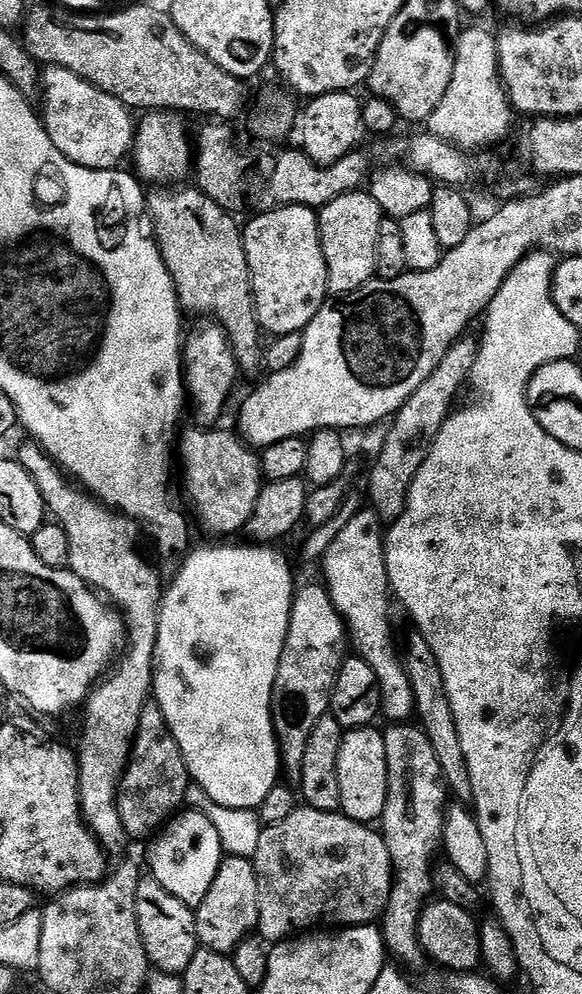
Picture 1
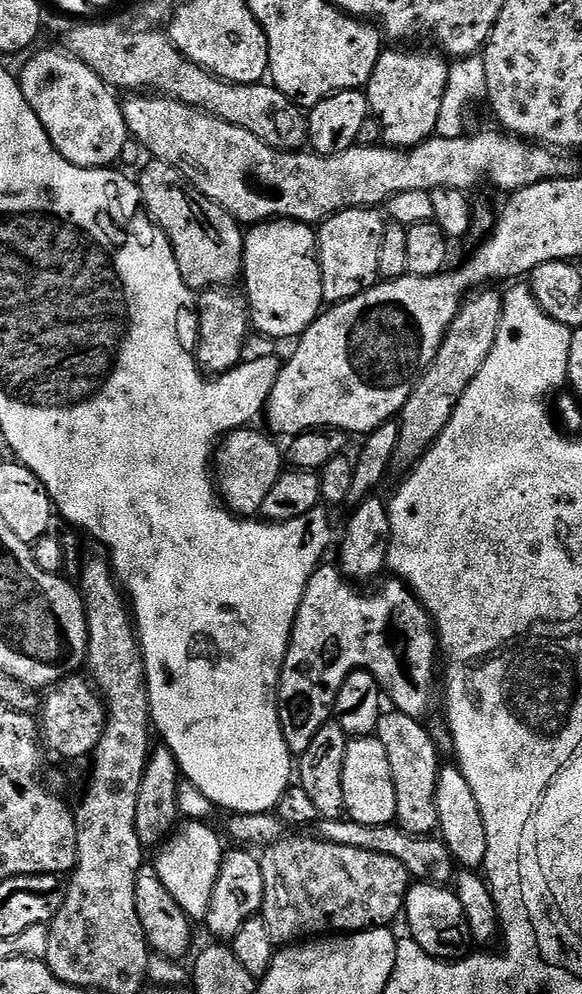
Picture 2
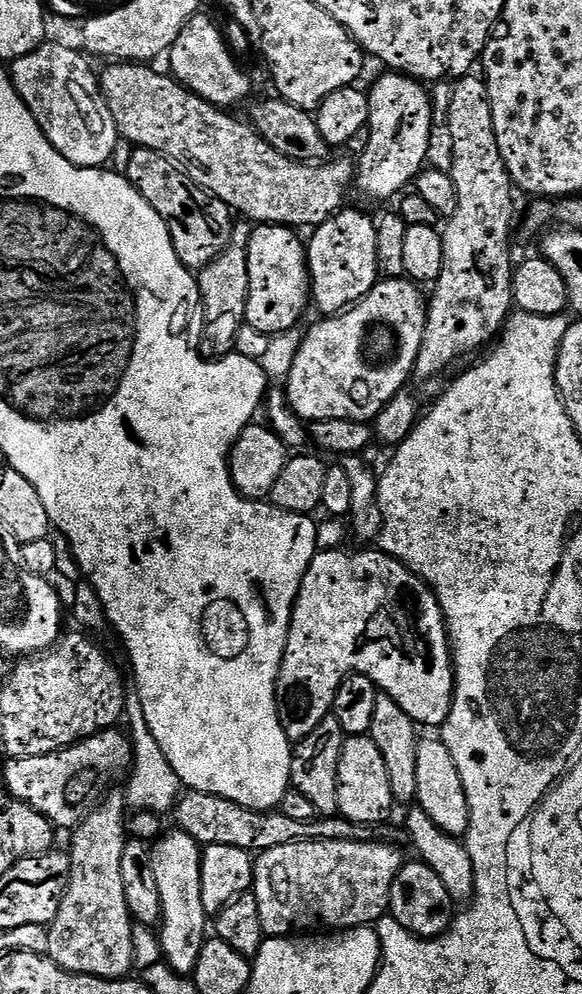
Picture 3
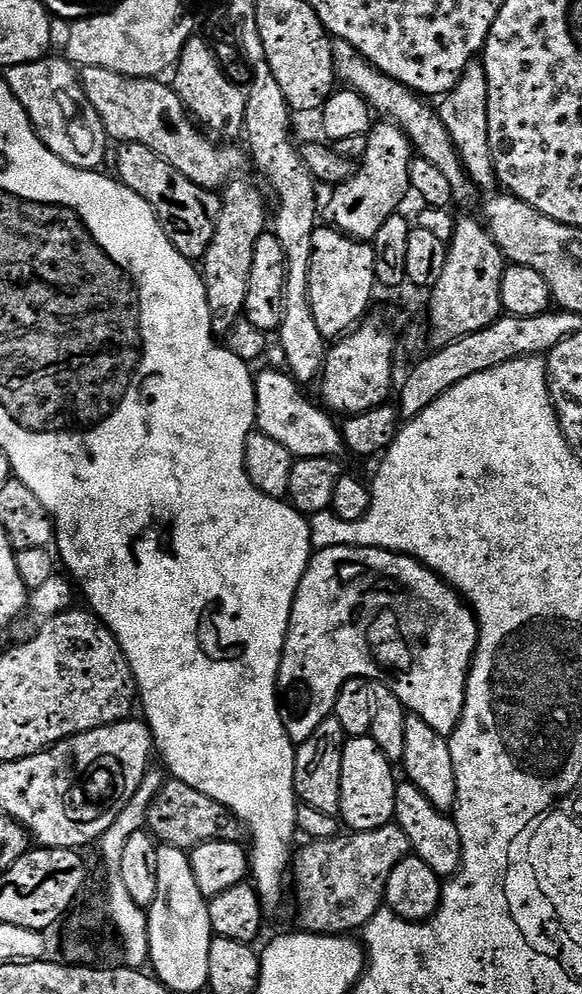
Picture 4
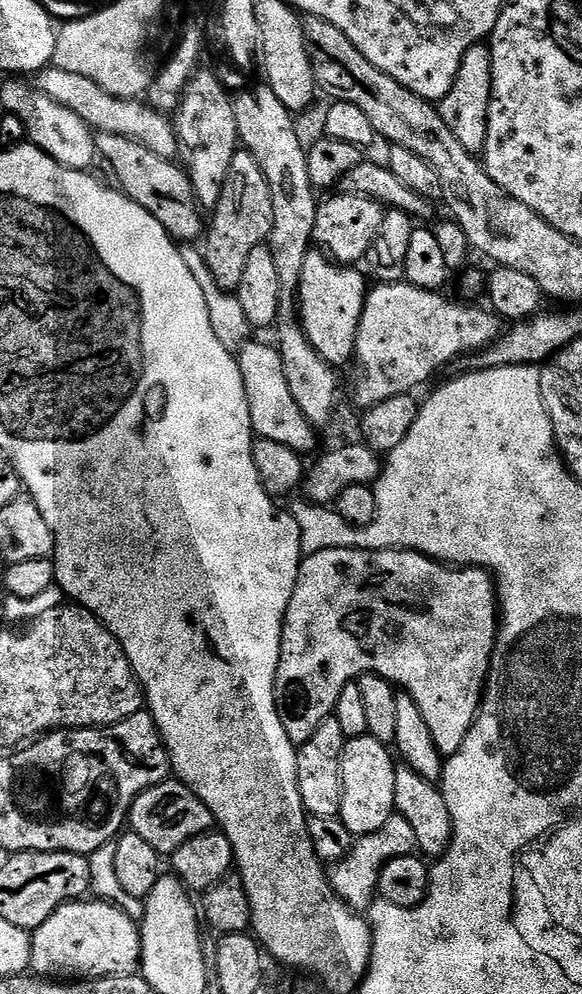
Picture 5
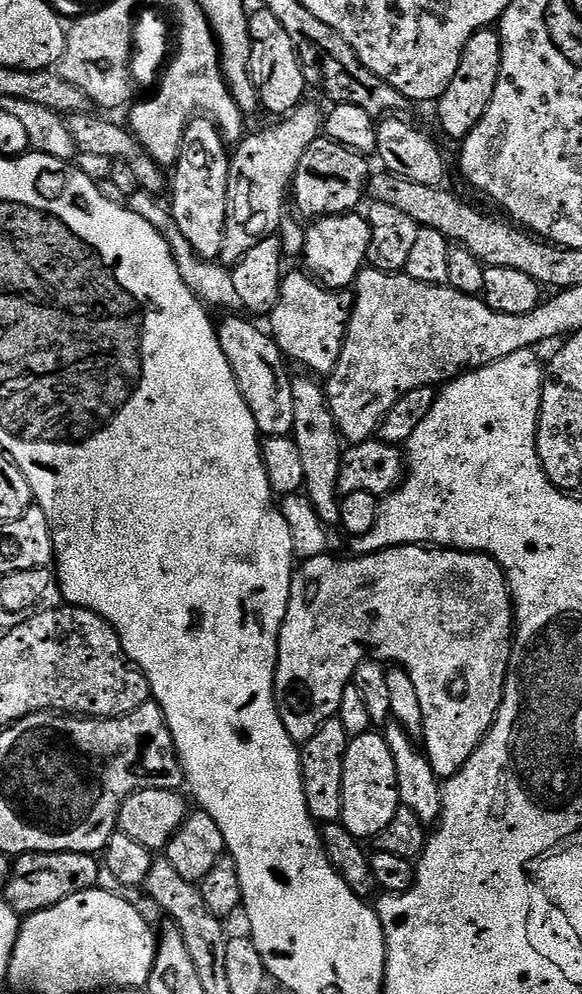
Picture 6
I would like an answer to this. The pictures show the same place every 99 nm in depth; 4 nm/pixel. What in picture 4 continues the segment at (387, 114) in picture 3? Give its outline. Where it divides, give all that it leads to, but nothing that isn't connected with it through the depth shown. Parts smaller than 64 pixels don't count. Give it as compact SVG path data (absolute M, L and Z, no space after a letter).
M391 122L377 123L367 138L368 145L355 176L331 189L327 223L353 240L371 242L374 234L378 234L379 228L386 223L386 218L397 215L401 211L400 203L410 196L410 166L414 149L408 135Z

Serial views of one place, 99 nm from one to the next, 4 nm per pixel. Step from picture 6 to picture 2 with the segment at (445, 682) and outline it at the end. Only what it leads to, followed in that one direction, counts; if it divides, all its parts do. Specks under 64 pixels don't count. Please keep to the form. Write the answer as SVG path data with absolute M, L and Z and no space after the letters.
M321 563L308 579L296 621L292 624L292 640L288 643L284 669L280 671L280 687L276 689L276 709L282 734L293 754L304 752L316 731L329 723L336 691L351 672L367 670L374 674L381 693L392 699L391 707L417 718L427 714L432 704L432 687L436 680L438 684L438 637L431 616L412 595L408 585L399 578L388 578L377 592L363 596L356 589L359 587L354 586L335 563L328 563Z

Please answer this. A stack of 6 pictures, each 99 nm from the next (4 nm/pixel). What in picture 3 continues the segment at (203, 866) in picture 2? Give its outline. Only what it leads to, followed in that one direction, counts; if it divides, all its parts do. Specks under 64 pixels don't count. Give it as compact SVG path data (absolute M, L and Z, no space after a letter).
M165 831L152 844L154 878L158 878L158 898L162 898L158 937L163 963L180 975L191 977L206 939L204 931L210 928L210 917L202 906L202 848L190 834L171 831Z

